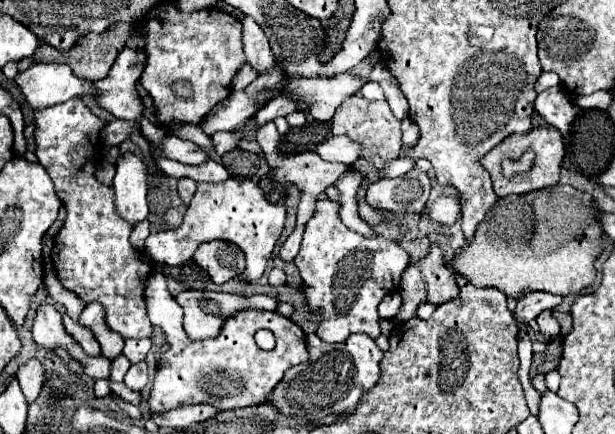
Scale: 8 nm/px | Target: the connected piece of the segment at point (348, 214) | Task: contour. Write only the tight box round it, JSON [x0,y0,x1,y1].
[341,193,381,239]

